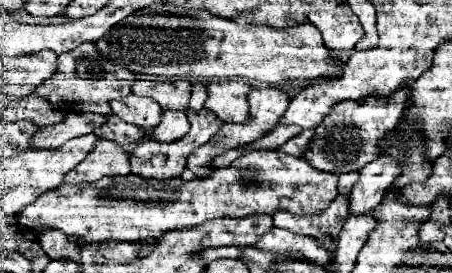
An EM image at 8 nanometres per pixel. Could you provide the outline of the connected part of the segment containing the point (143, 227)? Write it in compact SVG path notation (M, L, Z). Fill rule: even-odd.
M253 150L241 154L231 166L217 168L207 180L191 180L185 182L181 178L175 180L143 180L135 174L103 178L93 184L63 184L57 190L47 192L47 196L39 196L31 208L25 208L19 214L19 224L27 228L57 228L67 236L79 236L83 242L105 242L105 240L121 240L121 242L137 242L145 238L157 238L171 230L185 230L199 226L213 218L243 218L251 214L269 214L273 216L277 210L285 210L291 214L319 214L323 212L337 196L337 176L329 172L319 172L307 164L307 160L297 156L287 156L275 150Z

